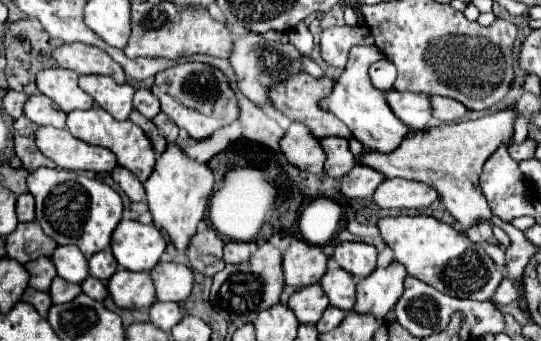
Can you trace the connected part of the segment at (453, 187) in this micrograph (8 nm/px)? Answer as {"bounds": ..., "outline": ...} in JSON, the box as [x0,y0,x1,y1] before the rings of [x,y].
{"bounds":[362,112,514,230],"outline":[[[496,112],[492,116],[484,116],[470,122],[452,122],[440,128],[430,128],[426,132],[418,130],[412,136],[404,138],[400,148],[390,154],[366,152],[362,156],[362,164],[386,174],[386,178],[410,178],[430,184],[442,196],[444,206],[456,218],[456,222],[470,230],[478,222],[492,222],[492,210],[486,204],[484,194],[478,186],[478,174],[488,156],[504,144],[508,136],[512,136],[514,112]]]}

